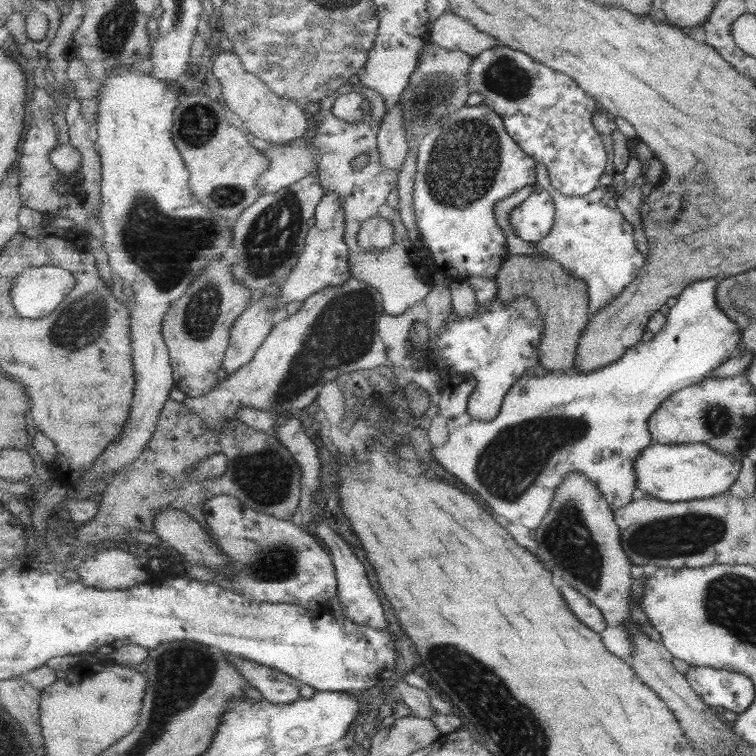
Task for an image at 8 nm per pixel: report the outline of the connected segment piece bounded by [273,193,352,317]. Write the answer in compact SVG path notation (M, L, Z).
M324 193L324 197L318 204L316 223L311 227L306 245L301 253L299 262L292 270L285 284L279 285L277 289L277 301L273 303L275 312L284 316L287 304L290 302L305 302L313 294L323 292L325 288L335 288L337 285L347 284L351 280L350 250L345 242L346 214L340 198L335 193Z

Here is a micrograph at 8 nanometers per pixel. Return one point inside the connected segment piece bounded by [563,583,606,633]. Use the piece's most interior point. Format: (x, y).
(583, 608)

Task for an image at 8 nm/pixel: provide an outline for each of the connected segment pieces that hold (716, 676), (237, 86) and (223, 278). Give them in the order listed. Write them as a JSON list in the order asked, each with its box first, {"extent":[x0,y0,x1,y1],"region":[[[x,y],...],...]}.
[{"extent":[684,665,754,713],"region":[[[689,665],[684,676],[697,696],[710,707],[721,706],[725,710],[740,713],[754,697],[753,683],[735,671]]]},{"extent":[214,51,309,144],"region":[[[223,51],[216,56],[214,75],[223,87],[228,108],[242,120],[247,132],[261,140],[275,144],[290,144],[307,135],[309,119],[306,110],[291,99],[279,96],[257,75],[247,72],[240,56],[234,51]]]},{"extent":[162,256,253,396],"region":[[[230,256],[210,262],[204,273],[189,286],[187,294],[169,308],[162,333],[169,347],[176,388],[188,396],[203,396],[217,385],[217,372],[224,366],[224,359],[232,343],[232,328],[253,298],[247,285],[235,280]]]}]

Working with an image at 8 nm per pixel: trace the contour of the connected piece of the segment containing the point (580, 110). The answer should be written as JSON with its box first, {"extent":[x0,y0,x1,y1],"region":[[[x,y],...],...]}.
{"extent":[469,45,607,196],"region":[[[501,45],[484,50],[476,56],[470,68],[469,88],[484,96],[482,104],[490,106],[504,118],[508,133],[520,144],[520,147],[538,163],[548,168],[552,185],[569,196],[583,196],[592,193],[601,182],[601,176],[607,168],[607,150],[603,146],[601,133],[594,124],[594,115],[599,106],[580,84],[563,72],[557,72],[549,65],[535,60],[529,53]]]}

